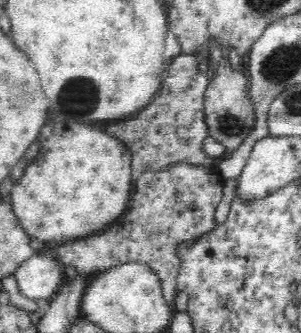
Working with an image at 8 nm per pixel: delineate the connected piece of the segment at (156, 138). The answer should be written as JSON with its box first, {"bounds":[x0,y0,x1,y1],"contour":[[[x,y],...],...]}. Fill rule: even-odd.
{"bounds":[106,53,214,176],"contour":[[[180,53],[170,59],[167,65],[162,87],[159,87],[160,91],[152,103],[134,119],[106,127],[106,131],[110,131],[108,134],[122,139],[122,143],[130,147],[135,176],[144,172],[166,171],[174,163],[214,167],[213,158],[208,157],[202,147],[204,138],[209,136],[204,121],[203,101],[210,80],[197,69],[197,55]]]}

